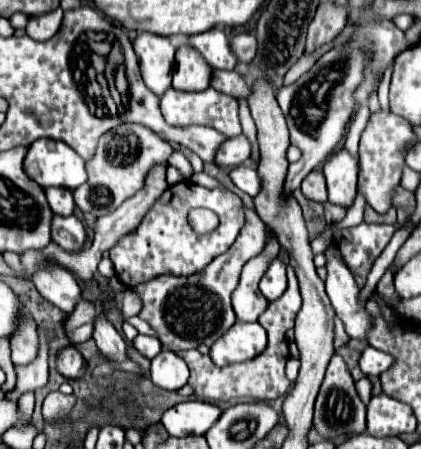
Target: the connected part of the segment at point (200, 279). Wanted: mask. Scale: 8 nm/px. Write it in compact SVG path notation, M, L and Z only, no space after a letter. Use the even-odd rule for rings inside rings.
M245 208L245 226L241 234L237 236L233 246L225 254L215 258L209 266L205 266L205 270L191 276L163 274L131 288L141 298L139 318L149 322L149 326L157 332L159 342L173 352L197 348L199 344L213 346L235 324L231 294L237 288L243 264L261 254L269 238L271 234L267 230L267 224L255 214L253 208Z

